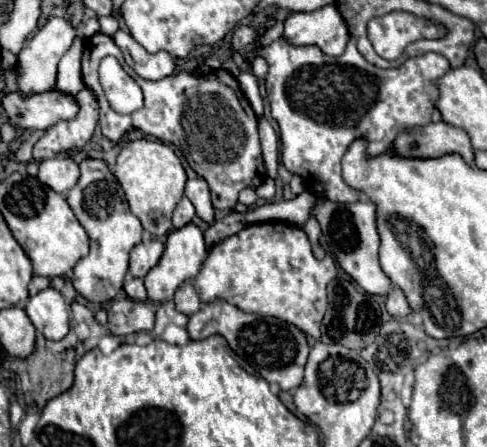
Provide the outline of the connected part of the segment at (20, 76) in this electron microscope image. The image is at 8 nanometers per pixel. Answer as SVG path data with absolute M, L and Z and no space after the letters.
M49 18L35 36L25 44L25 48L17 56L17 86L23 96L33 96L39 92L47 92L55 88L57 82L57 64L61 56L69 50L73 38L77 36L75 28L65 18Z

